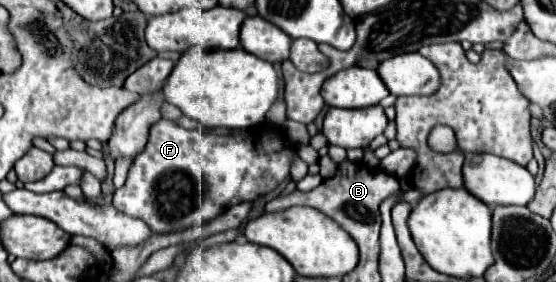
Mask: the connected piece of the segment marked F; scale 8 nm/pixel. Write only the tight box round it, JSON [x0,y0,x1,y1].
[114,120,294,234]

